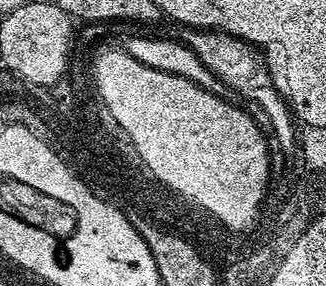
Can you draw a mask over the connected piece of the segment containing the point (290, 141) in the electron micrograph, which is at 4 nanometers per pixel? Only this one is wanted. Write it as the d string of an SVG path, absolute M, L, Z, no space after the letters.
M185 25L177 28L176 38L178 42L185 43L196 57L210 70L217 79L224 81L236 93L240 93L243 99L257 101L272 120L272 126L276 129L276 141L280 141L280 149L288 157L294 157L300 151L300 135L296 130L296 120L290 110L290 104L286 98L276 89L272 81L270 71L266 67L266 56L246 39L235 35L229 35L227 31L215 31L205 27L187 27Z

